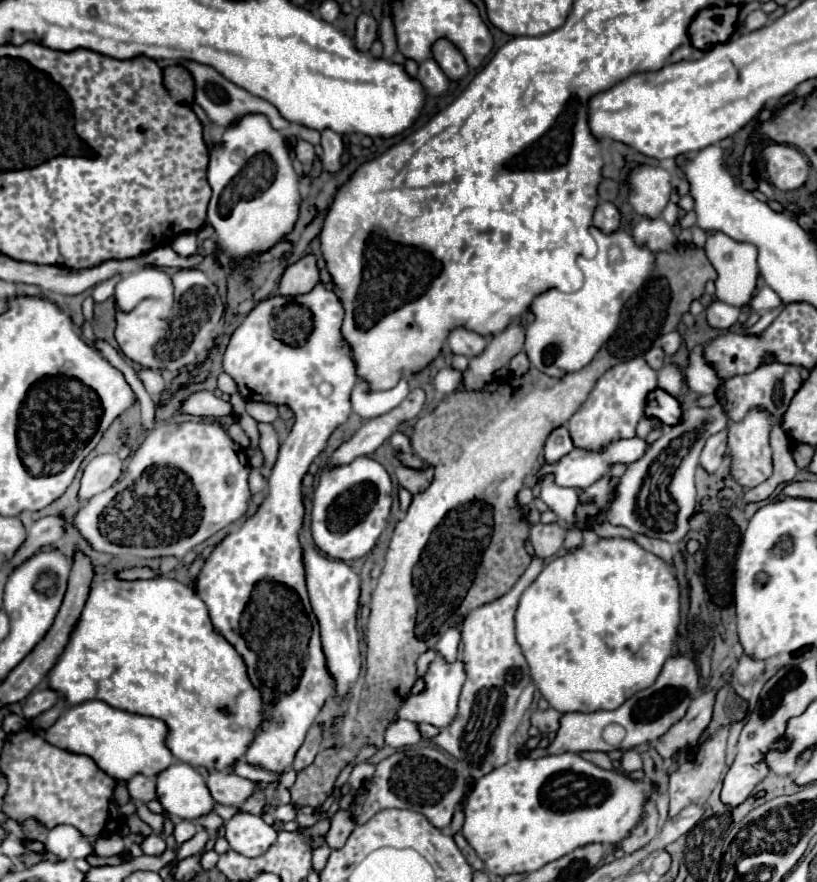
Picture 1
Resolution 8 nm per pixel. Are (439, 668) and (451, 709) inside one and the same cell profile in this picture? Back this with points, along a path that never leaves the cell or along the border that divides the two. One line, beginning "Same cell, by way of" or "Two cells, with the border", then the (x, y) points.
Same cell, by way of (446, 685)

